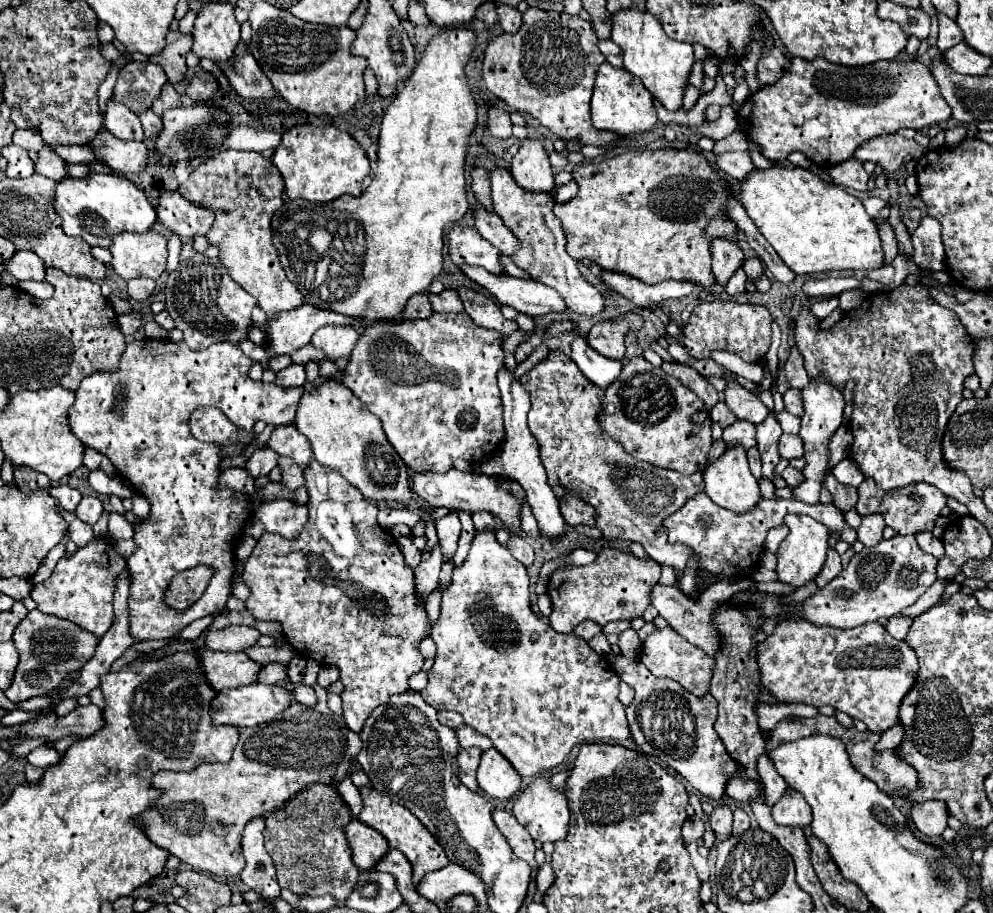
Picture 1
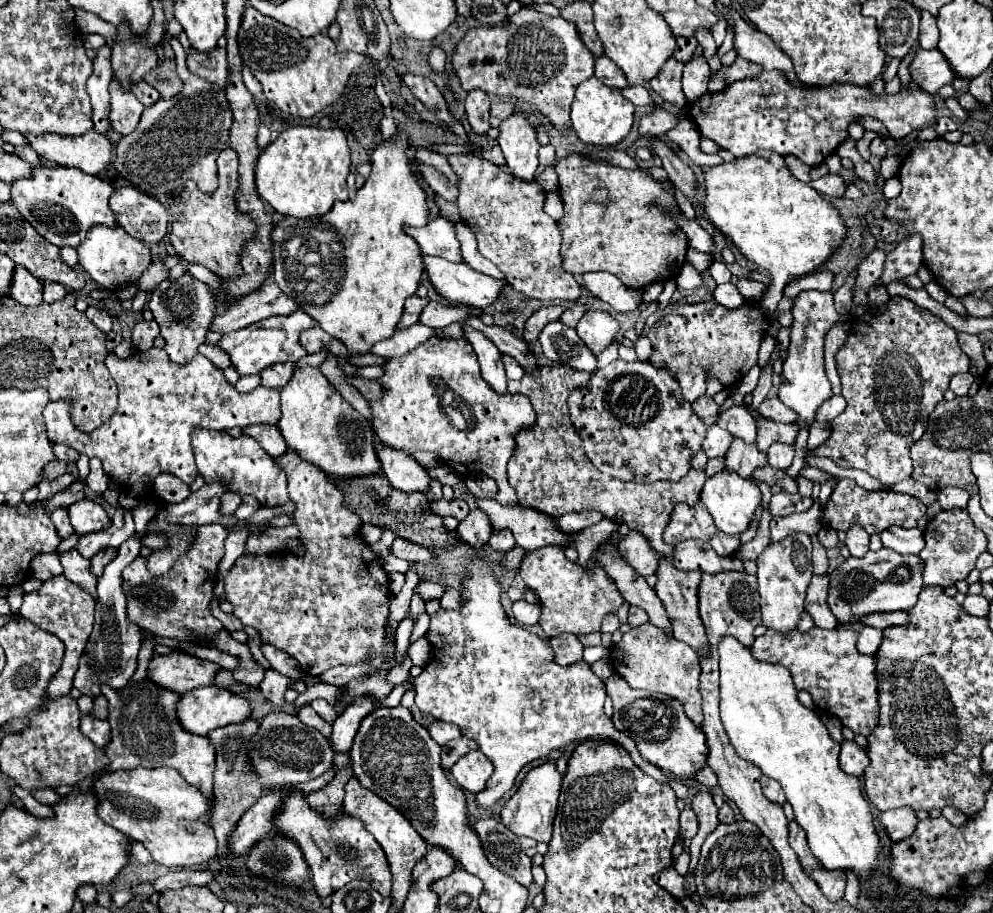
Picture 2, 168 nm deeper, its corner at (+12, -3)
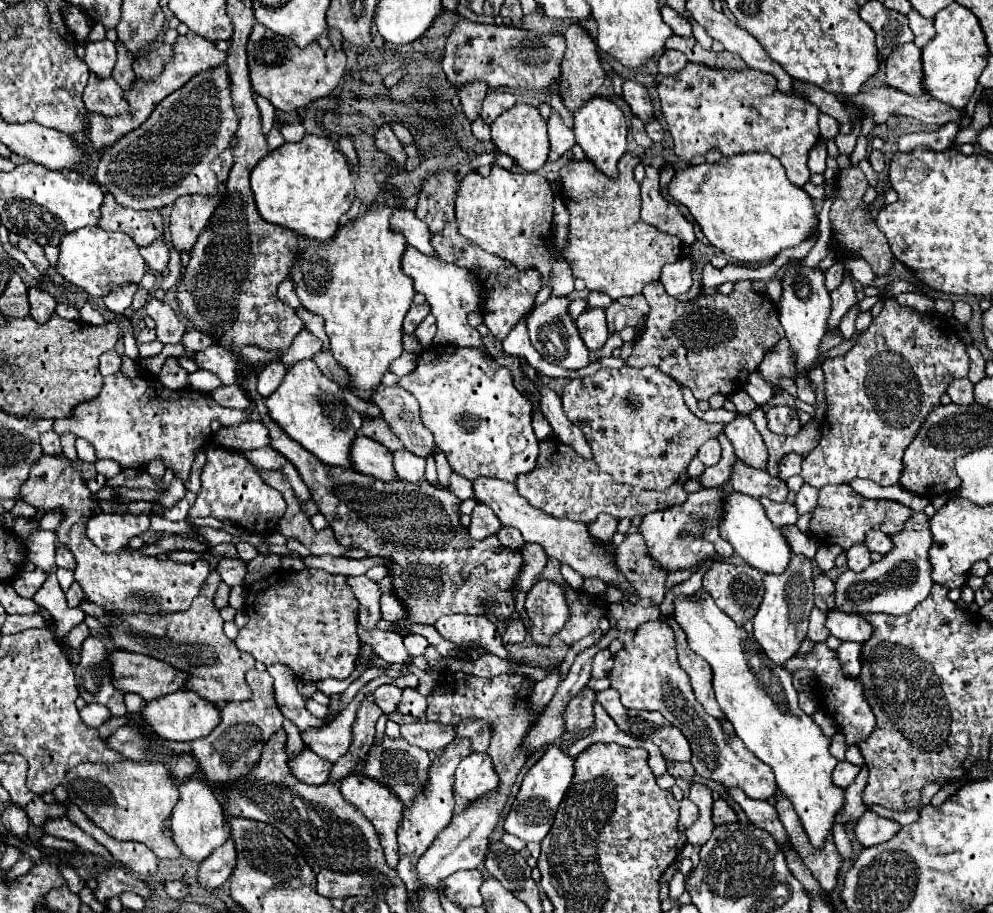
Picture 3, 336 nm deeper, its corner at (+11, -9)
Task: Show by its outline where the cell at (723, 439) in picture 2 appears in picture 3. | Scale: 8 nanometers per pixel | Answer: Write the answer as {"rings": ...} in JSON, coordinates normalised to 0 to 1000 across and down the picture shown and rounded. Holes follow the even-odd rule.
{"rings":[[[714,482],[710,484],[710,488],[706,488],[704,493],[704,504],[710,508],[710,510],[718,510],[724,506],[726,502],[726,488],[724,488],[724,482]]]}

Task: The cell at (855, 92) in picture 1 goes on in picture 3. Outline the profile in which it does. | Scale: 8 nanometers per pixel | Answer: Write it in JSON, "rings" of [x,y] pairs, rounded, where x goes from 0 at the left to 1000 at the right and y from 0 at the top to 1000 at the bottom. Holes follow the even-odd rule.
{"rings":[[[692,68],[686,79],[680,83],[668,83],[660,81],[662,92],[662,105],[666,112],[666,123],[672,134],[672,145],[678,149],[680,156],[680,169],[694,177],[700,169],[712,169],[714,162],[724,162],[728,171],[748,169],[748,166],[774,166],[780,173],[787,175],[793,195],[801,204],[809,204],[815,199],[815,184],[813,184],[813,169],[825,153],[825,120],[817,112],[807,112],[807,107],[791,107],[778,90],[776,81],[764,79],[764,77],[726,77],[726,74],[714,74],[708,70]]]}

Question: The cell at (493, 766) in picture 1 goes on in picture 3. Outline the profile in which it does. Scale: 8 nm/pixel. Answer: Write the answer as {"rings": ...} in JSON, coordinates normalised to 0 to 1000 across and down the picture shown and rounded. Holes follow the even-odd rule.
{"rings":[[[476,824],[462,835],[458,843],[456,865],[460,872],[468,876],[476,876],[498,865],[501,859],[503,859],[503,850],[496,841],[492,826]]]}

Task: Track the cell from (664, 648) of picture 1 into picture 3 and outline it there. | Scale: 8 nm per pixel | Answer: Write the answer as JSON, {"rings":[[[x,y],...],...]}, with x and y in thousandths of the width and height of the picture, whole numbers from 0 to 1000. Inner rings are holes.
{"rings":[[[672,679],[650,681],[641,688],[639,699],[619,716],[619,727],[613,738],[615,754],[625,762],[625,771],[637,778],[664,778],[678,795],[682,795],[696,815],[696,837],[708,852],[720,854],[730,863],[746,863],[754,874],[772,876],[780,870],[780,850],[774,839],[760,830],[746,808],[732,804],[726,793],[706,778],[694,751],[692,736],[684,729],[680,714],[680,694]]]}

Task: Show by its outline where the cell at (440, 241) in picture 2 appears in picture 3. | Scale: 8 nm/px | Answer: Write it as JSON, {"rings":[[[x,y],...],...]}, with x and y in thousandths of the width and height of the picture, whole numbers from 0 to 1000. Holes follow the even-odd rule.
{"rings":[[[398,228],[398,232],[394,234],[394,241],[392,241],[392,250],[396,254],[406,256],[408,263],[410,263],[410,267],[418,269],[426,278],[438,280],[438,274],[432,267],[432,252],[430,252],[428,243],[424,243],[418,237],[416,230],[412,230],[412,228]]]}

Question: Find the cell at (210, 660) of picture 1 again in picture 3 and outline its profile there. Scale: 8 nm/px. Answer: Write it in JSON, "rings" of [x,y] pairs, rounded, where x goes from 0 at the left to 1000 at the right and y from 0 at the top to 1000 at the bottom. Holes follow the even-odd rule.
{"rings":[[[112,712],[112,745],[122,758],[140,760],[144,767],[154,767],[162,760],[182,756],[186,738],[174,734],[170,727],[126,712]]]}

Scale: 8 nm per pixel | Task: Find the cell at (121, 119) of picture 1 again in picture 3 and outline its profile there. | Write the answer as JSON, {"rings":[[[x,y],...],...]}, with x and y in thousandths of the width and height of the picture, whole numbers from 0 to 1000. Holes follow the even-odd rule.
{"rings":[[[110,44],[86,46],[86,70],[102,85],[110,83],[116,72],[116,48]]]}

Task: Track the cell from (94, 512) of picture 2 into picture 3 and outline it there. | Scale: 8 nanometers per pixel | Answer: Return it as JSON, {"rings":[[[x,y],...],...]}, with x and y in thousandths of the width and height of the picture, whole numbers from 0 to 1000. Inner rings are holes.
{"rings":[[[150,561],[100,563],[88,572],[88,589],[104,605],[120,605],[134,587],[142,587],[150,578],[150,567]]]}

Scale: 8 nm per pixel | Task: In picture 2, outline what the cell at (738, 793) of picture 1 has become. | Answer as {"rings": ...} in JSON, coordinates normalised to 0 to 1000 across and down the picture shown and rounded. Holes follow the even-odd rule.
{"rings":[[[707,841],[703,848],[701,848],[701,854],[707,859],[707,861],[711,861],[711,863],[721,863],[723,861],[723,852],[721,852],[721,848],[717,846],[717,841]]]}

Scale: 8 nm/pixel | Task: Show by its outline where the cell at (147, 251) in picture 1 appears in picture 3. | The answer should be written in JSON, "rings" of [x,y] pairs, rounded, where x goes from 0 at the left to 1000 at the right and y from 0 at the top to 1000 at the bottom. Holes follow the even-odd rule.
{"rings":[[[88,248],[65,256],[59,265],[59,283],[55,296],[63,302],[65,309],[86,318],[92,324],[108,324],[116,313],[134,309],[138,311],[148,298],[146,285],[140,278],[140,269],[132,258],[124,254],[112,254],[98,248]]]}

